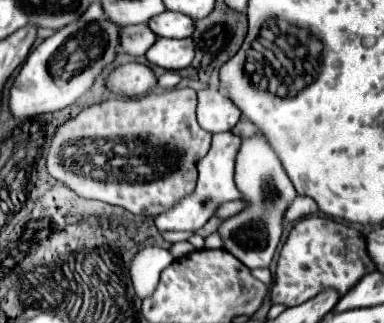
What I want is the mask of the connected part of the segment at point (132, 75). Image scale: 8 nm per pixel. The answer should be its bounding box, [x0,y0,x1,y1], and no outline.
[106,62,158,98]

